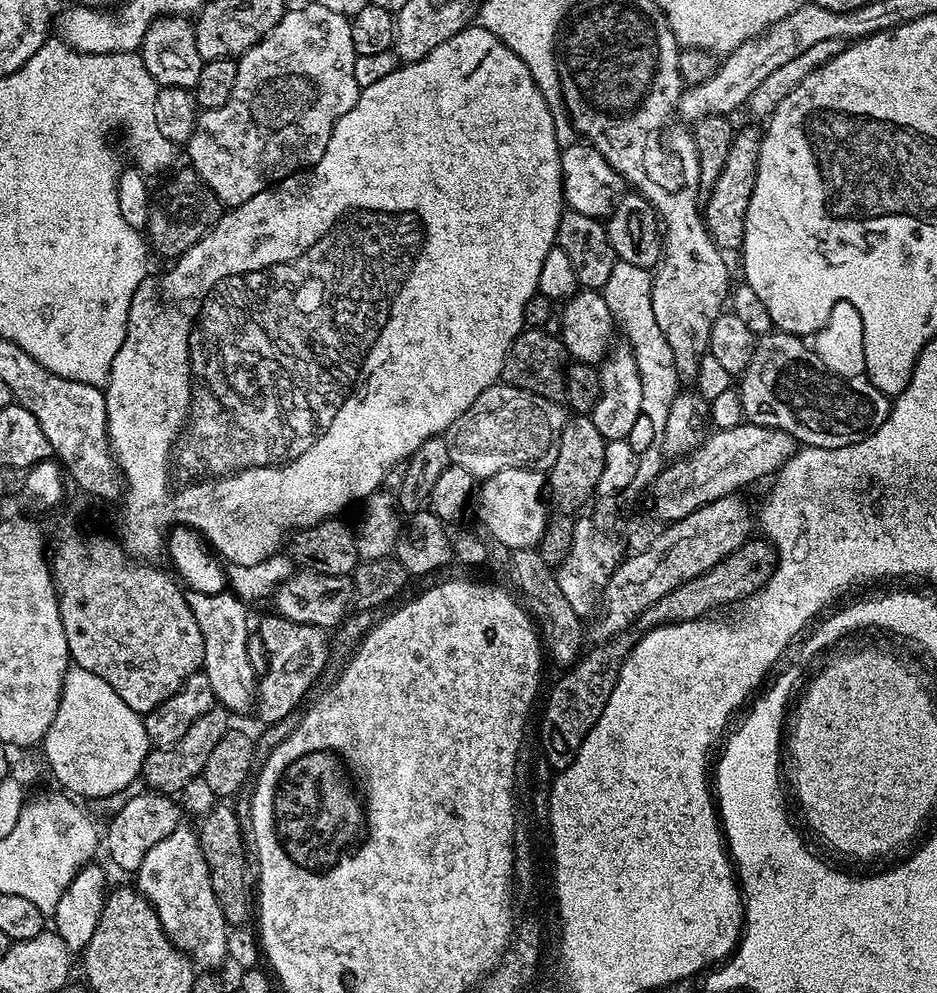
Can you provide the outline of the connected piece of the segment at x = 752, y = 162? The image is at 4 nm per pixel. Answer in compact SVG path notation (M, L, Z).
M744 128L735 133L726 157L725 168L717 182L707 193L702 204L704 227L710 238L721 250L739 249L744 243L744 219L750 206L750 194L754 194L754 182L758 174L758 154L760 153L761 129Z

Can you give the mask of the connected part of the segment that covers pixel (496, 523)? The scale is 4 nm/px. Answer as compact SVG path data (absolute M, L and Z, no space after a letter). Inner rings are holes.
M530 468L498 470L498 474L487 477L481 484L484 485L481 488L479 485L474 504L480 507L480 516L488 527L487 535L492 535L507 550L536 548L545 539L547 532L544 531L548 528L548 512L542 495L546 488L545 473Z

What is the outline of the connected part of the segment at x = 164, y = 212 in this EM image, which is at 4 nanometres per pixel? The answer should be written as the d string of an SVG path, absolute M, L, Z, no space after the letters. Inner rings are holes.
M185 170L178 173L173 180L166 181L157 196L155 193L148 210L147 243L155 255L157 252L160 256L179 258L219 222L221 215L222 205L218 197L195 172Z

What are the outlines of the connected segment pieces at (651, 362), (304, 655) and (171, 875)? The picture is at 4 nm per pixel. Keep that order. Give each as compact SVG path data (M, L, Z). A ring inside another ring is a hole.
M617 260L602 289L602 295L606 306L610 306L613 321L619 329L621 326L624 330L623 339L632 347L632 357L642 378L640 414L650 418L657 434L663 434L666 420L670 418L670 408L674 406L674 398L682 390L682 377L676 370L674 354L666 342L666 334L662 334L658 318L654 318L652 272L642 266L630 266L630 262L625 260Z
M271 614L260 624L258 635L268 651L268 669L258 680L258 699L254 712L260 715L261 725L276 724L286 714L301 707L300 699L312 688L330 656L324 653L330 644L325 629L310 624L299 624L284 616Z
M177 826L173 832L166 834L166 838L162 838L162 842L150 846L150 850L142 858L142 866L134 873L134 880L140 895L151 902L172 945L183 952L197 969L216 970L220 963L228 960L226 942L230 925L222 914L222 906L218 906L218 898L210 882L210 870L200 849L200 837L195 827Z

